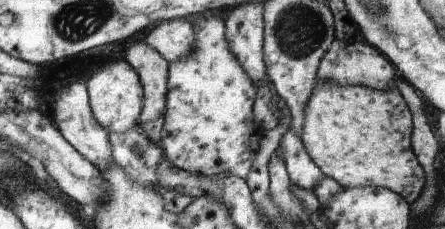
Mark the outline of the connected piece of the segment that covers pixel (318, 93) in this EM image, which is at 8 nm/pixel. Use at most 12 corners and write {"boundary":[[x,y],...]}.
{"boundary":[[314,87],[300,139],[342,188],[412,205],[425,170],[399,90]]}

